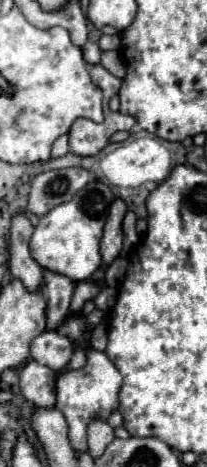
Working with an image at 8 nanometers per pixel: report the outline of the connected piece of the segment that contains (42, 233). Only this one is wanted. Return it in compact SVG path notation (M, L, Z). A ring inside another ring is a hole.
M91 181L87 187L77 191L71 201L51 209L47 215L39 219L35 233L31 237L31 255L33 259L51 271L59 271L67 275L71 281L85 281L89 279L103 263L99 253L99 241L103 235L103 225L107 221L109 205L113 203L115 195L111 187L103 181Z

